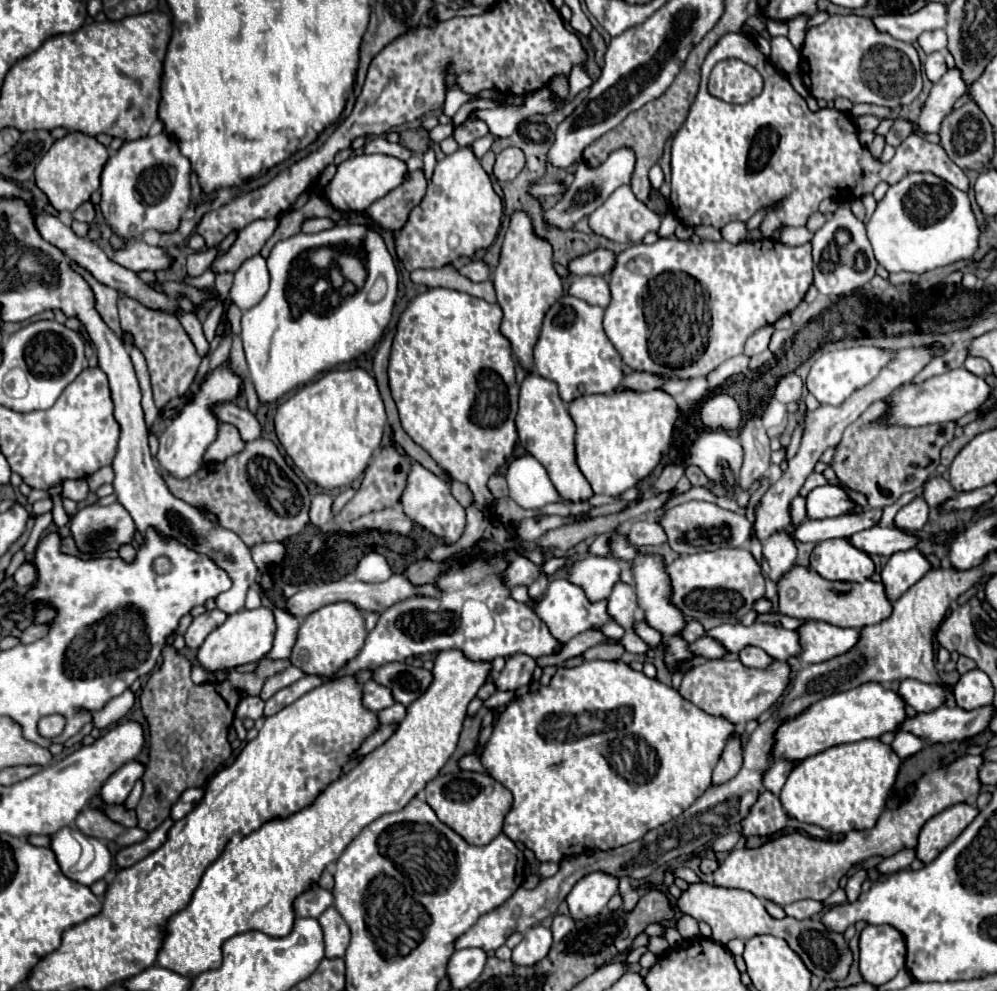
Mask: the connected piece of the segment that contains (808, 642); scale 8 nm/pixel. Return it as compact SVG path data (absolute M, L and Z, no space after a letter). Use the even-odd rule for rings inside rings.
M811 620L799 628L801 646L805 646L801 658L807 664L819 664L849 652L859 642L857 628L839 628L827 622Z

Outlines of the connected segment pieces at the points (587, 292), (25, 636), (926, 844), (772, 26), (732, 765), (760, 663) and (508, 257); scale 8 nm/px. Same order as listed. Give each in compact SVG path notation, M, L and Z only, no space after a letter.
M577 276L573 278L567 294L601 308L605 308L611 302L609 280L605 276Z
M31 624L27 630L23 630L21 642L23 644L31 644L31 642L43 638L47 632L49 632L49 624Z
M955 804L931 820L925 822L919 834L919 844L915 848L917 858L923 864L933 862L943 848L947 848L977 816L977 808L969 804Z
M768 20L767 31L772 36L787 36L788 34L788 26L787 22L777 22L776 20Z
M739 736L731 738L729 740L729 746L725 748L725 754L721 756L721 760L717 762L715 770L713 770L713 780L711 780L711 786L719 786L719 784L725 784L727 780L731 780L739 768L741 768L741 758L743 750L741 750L741 742L739 742Z
M745 646L739 652L739 660L749 668L765 668L771 662L771 658L765 654L765 650L755 648L755 646Z
M515 212L503 240L501 260L493 270L493 282L497 290L497 302L503 310L503 322L499 330L509 340L511 352L525 372L533 372L533 346L539 340L543 318L547 310L563 296L561 278L553 268L551 256L551 244L535 236L529 216L525 212Z

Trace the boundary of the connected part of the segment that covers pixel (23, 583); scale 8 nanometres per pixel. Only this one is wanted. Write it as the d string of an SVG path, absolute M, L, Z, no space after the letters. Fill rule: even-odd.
M25 562L25 564L21 564L21 566L17 568L17 572L13 574L13 578L15 578L17 586L21 586L21 588L27 588L27 586L33 586L33 584L35 584L35 580L37 580L37 574L33 572L33 566Z

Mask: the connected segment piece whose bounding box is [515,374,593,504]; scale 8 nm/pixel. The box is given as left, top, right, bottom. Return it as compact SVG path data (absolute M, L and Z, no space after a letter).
M527 374L523 384L521 384L521 394L519 394L519 412L515 418L517 434L521 446L535 458L539 460L555 490L559 492L561 498L577 504L577 502L587 502L593 496L593 490L589 482L585 480L583 472L577 466L575 460L575 426L565 410L565 404L561 402L557 394L557 384L541 378L539 374Z

